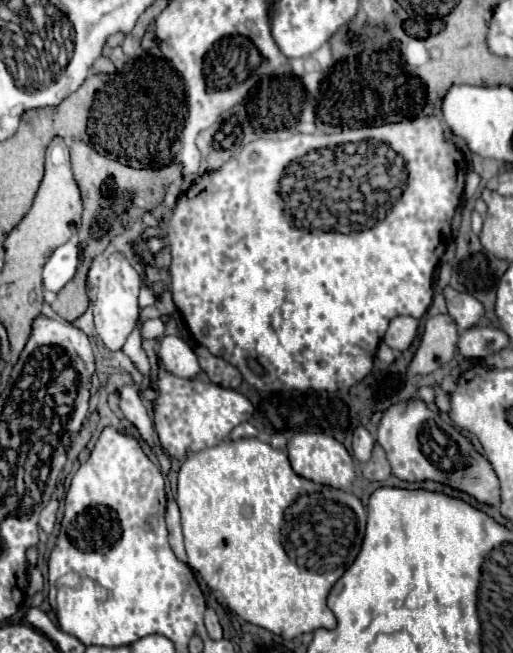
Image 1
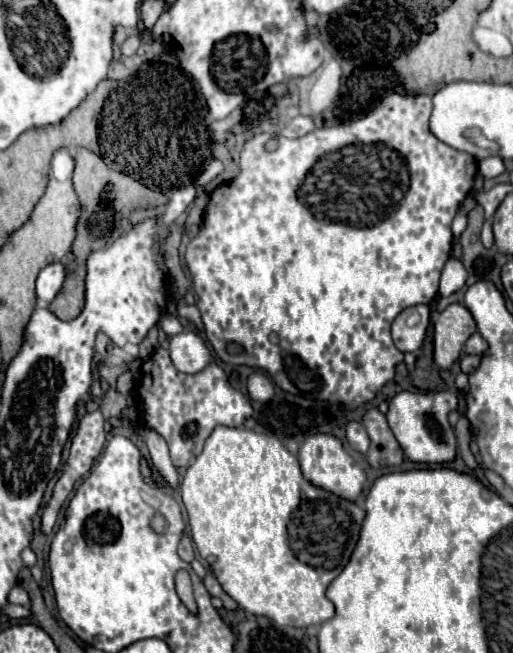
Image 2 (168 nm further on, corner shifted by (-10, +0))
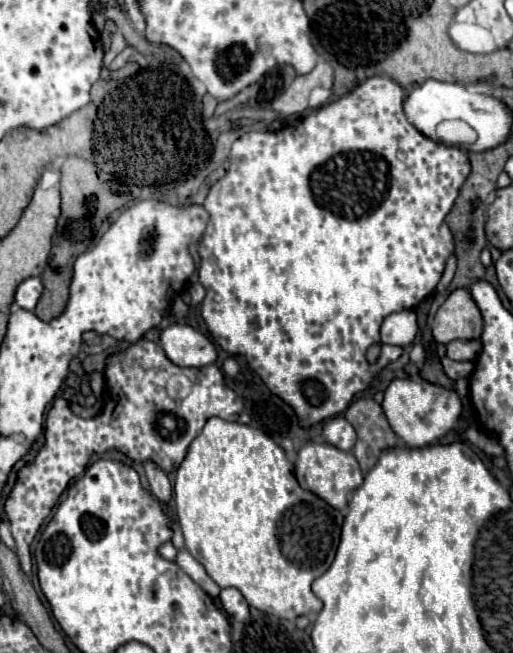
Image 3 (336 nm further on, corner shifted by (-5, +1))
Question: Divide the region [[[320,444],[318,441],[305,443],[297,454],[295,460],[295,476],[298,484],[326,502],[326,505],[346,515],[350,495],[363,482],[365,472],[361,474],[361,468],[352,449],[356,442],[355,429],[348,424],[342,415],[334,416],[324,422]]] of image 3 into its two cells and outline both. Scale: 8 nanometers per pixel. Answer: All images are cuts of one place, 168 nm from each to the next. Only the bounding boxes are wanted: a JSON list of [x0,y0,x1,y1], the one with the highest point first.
[[321,415,356,451],[295,440,365,515]]

